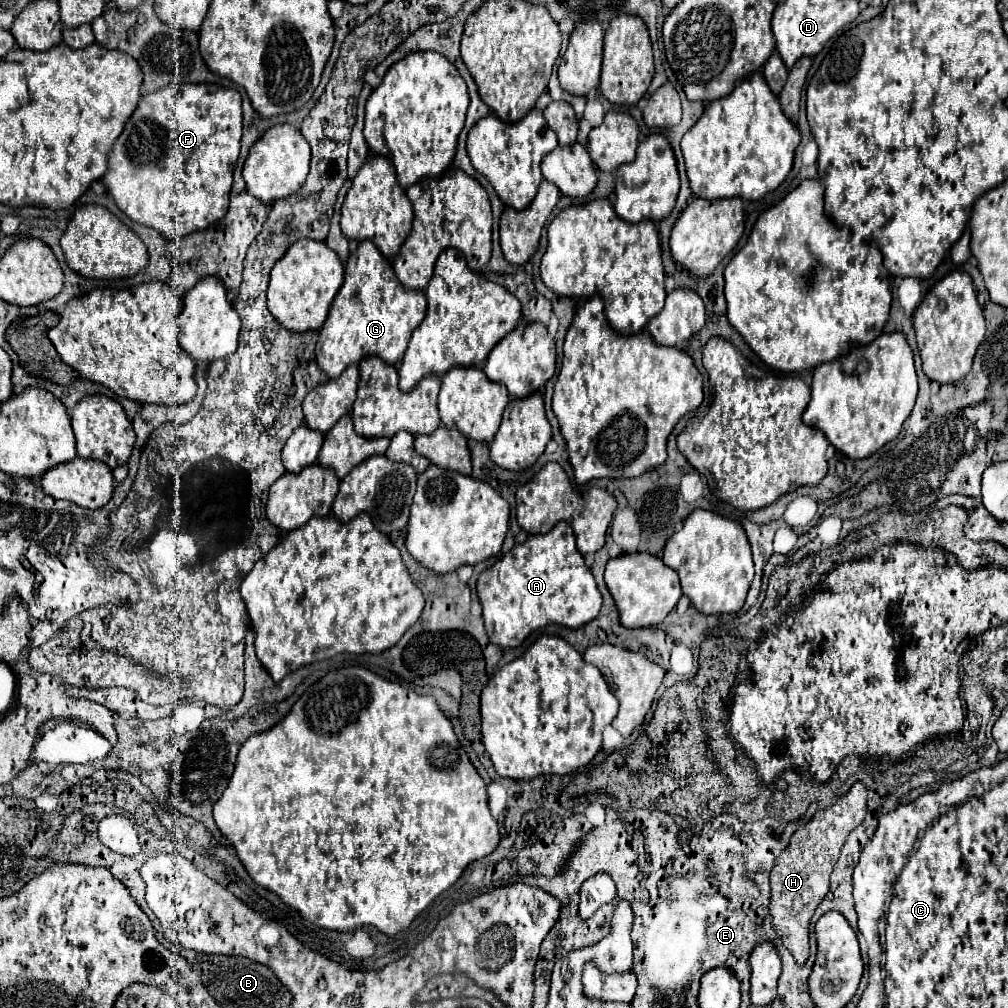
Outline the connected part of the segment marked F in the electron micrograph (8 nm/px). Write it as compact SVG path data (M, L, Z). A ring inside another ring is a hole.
M175 84L143 94L137 110L125 122L121 136L113 144L109 170L101 180L119 210L133 222L155 228L169 240L181 240L191 232L205 230L227 212L241 128L241 96L233 88L219 84Z

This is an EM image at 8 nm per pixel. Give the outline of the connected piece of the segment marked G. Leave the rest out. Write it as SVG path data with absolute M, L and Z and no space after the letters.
M363 240L345 264L345 284L335 296L329 316L319 330L315 348L317 364L329 378L339 378L347 366L359 364L361 358L369 354L377 354L383 362L397 364L407 350L413 330L423 322L425 314L425 294L401 286L393 274L391 262L371 240Z

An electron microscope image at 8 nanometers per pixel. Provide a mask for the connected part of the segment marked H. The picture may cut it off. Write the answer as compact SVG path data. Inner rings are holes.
M855 782L851 786L851 790L837 804L815 812L815 816L807 824L801 824L795 830L795 834L791 836L791 844L787 846L787 850L777 858L777 866L771 872L771 904L769 904L769 910L773 916L773 928L783 938L783 944L791 950L797 964L805 964L805 960L809 956L809 924L811 924L811 918L815 914L815 908L823 902L823 898L829 892L829 876L831 876L831 870L833 870L833 866L841 854L841 846L845 844L851 830L855 830L865 820L865 812L867 812L867 790L865 790L865 784Z

